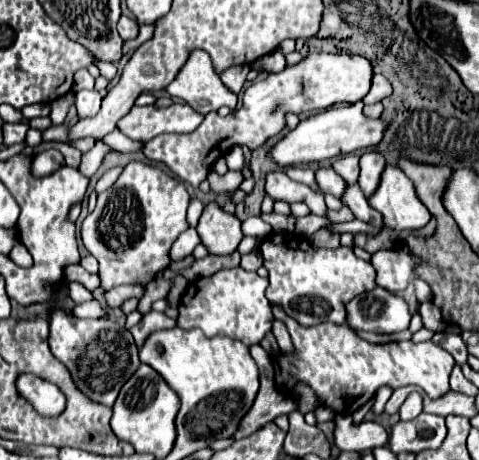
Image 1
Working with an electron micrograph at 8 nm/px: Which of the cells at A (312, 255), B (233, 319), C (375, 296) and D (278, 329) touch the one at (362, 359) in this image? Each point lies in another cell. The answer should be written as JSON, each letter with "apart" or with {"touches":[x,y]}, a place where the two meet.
{"A":{"touches":[302,323]},"B":{"touches":[272,312]},"C":{"touches":[350,326]},"D":{"touches":[289,335]}}

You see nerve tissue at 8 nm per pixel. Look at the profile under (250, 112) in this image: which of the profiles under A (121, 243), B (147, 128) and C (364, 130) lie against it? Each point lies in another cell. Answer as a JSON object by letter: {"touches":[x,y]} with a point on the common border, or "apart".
{"A":{"touches":[180,179]},"B":{"touches":[176,132]},"C":{"touches":[351,103]}}

